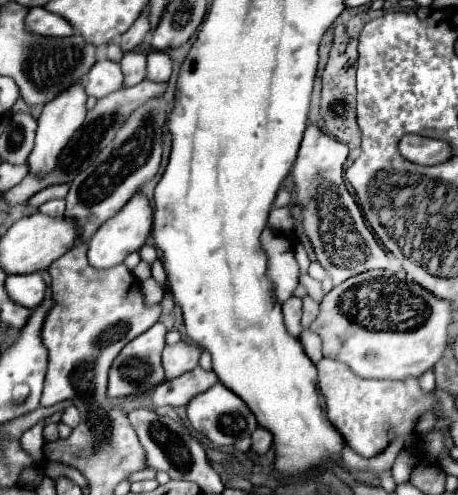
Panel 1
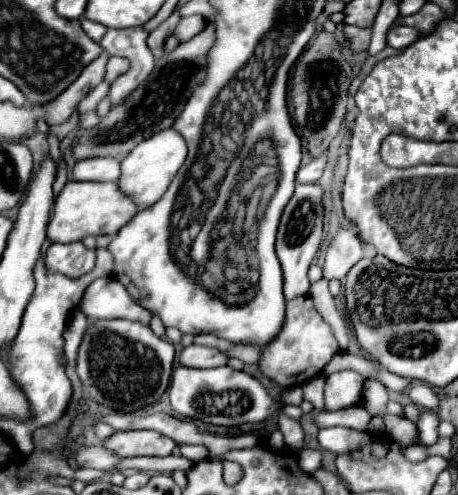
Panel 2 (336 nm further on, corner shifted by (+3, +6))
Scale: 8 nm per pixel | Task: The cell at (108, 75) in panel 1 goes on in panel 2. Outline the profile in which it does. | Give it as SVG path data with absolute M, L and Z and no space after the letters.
M112 56L112 58L110 58L110 62L108 62L108 66L106 66L104 82L112 84L112 82L114 82L118 76L122 76L124 72L128 72L128 68L130 68L130 64L128 64L128 60L126 60L126 58Z

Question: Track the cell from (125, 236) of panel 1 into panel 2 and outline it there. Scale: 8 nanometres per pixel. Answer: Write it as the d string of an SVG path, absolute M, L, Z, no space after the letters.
M172 128L162 130L154 136L150 136L148 140L144 140L142 144L138 144L120 164L122 168L122 176L118 178L118 186L122 188L122 192L128 196L132 196L134 204L142 210L148 208L150 204L156 204L166 188L170 186L170 180L176 176L178 168L184 164L186 160L186 144L182 140L182 136L178 132L174 132Z

